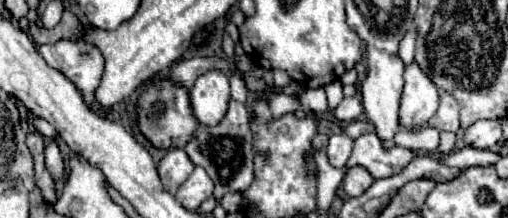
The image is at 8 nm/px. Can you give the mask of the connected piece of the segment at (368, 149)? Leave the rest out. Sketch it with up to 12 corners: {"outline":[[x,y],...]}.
{"outline":[[377,134],[355,140],[345,168],[363,166],[373,178],[399,174],[414,157],[385,148]]}

